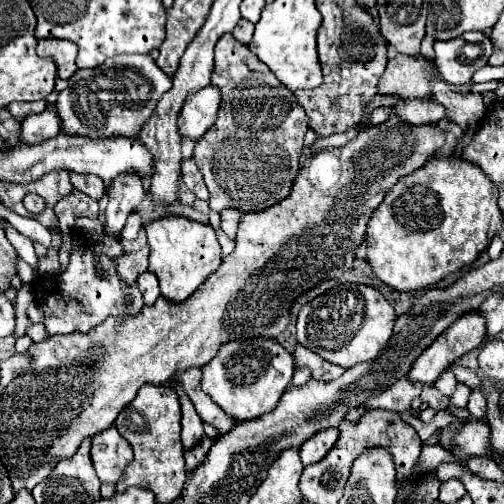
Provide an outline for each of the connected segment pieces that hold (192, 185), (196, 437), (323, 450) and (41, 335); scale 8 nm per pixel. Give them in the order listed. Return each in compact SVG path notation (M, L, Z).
M183 160L183 182L185 186L199 198L199 200L207 200L209 198L209 192L207 192L207 186L203 184L203 176L195 164L195 160Z
M175 386L175 392L179 394L179 402L181 402L181 412L183 412L183 418L181 418L181 440L183 440L183 446L185 448L191 448L195 446L201 438L203 438L203 422L199 418L199 414L195 412L189 396L179 388Z
M327 428L323 432L317 432L315 436L311 436L311 440L307 440L301 446L301 462L305 466L319 462L335 446L337 438L339 438L339 430L337 428Z
M33 323L29 324L29 328L27 328L27 332L25 332L33 342L43 342L43 340L47 340L49 338L49 334L45 332L45 328L43 328L42 323Z

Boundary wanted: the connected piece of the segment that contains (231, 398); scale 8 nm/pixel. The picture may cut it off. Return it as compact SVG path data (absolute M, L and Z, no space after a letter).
M251 338L251 340L231 340L223 344L217 356L205 364L203 368L203 390L211 396L211 400L221 406L229 416L237 422L259 418L271 412L279 396L289 386L295 362L293 354L287 352L277 340L271 338Z

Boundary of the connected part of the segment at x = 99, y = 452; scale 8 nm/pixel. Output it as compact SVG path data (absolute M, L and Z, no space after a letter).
M115 428L103 430L91 438L91 462L101 482L115 484L131 460L131 446Z

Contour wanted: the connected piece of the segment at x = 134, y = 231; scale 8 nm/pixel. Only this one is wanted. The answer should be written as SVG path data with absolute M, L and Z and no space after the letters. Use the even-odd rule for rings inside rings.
M132 212L129 214L127 222L120 233L121 238L134 240L138 236L138 232L142 226L141 216L137 212Z

